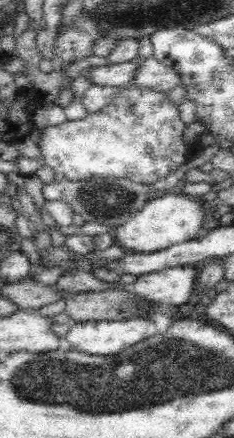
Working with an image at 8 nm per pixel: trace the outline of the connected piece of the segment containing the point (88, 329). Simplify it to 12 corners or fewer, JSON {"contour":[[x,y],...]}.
{"contour":[[152,318],[74,323],[71,349],[111,356],[158,334]]}

